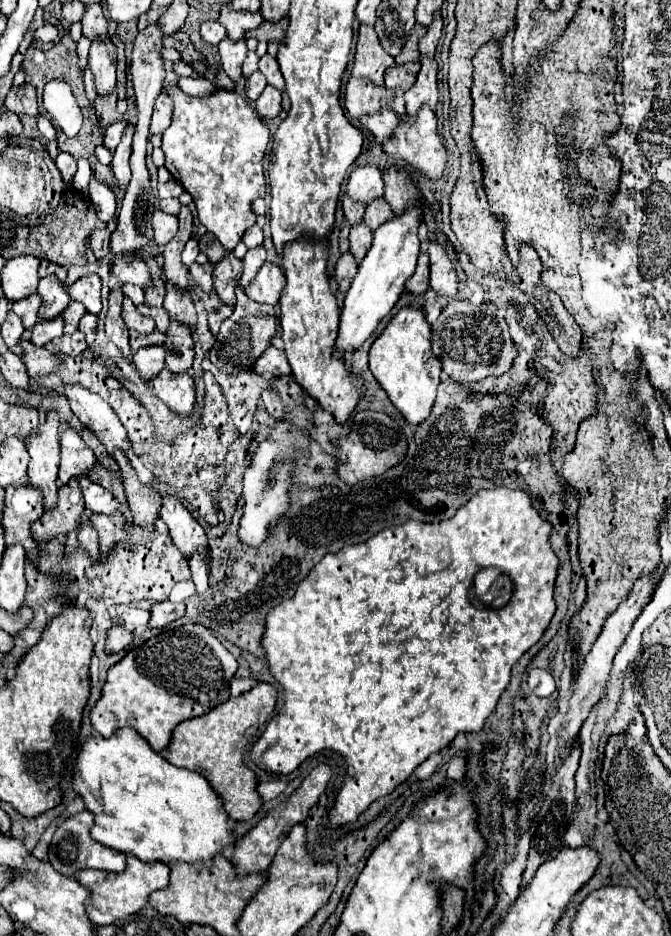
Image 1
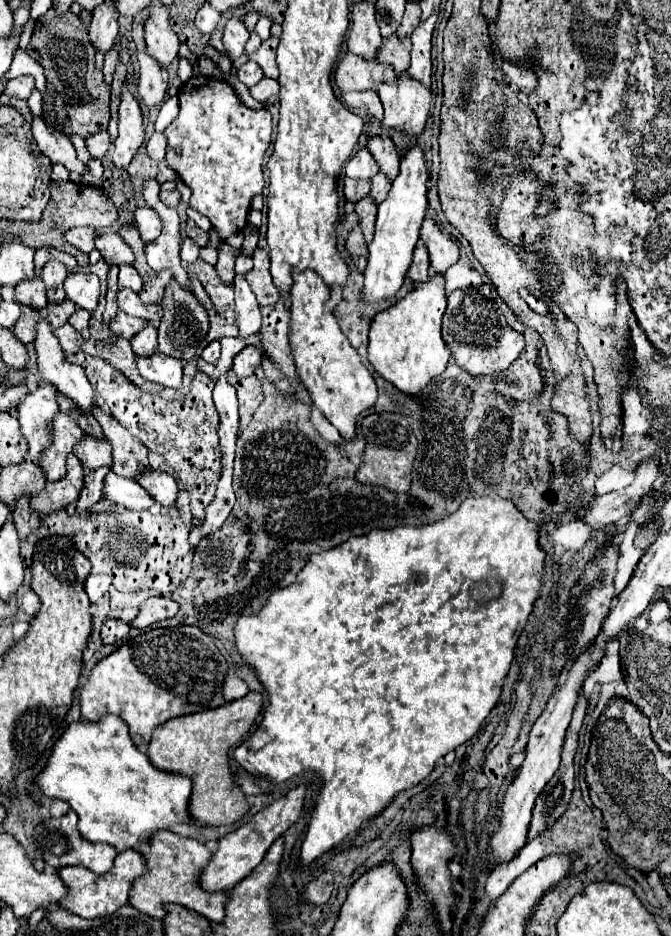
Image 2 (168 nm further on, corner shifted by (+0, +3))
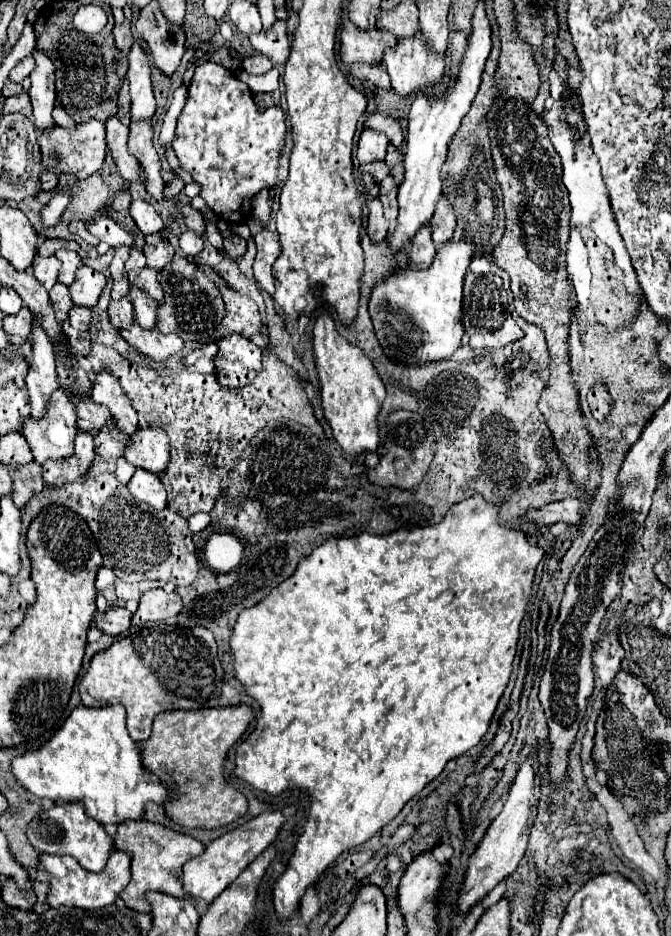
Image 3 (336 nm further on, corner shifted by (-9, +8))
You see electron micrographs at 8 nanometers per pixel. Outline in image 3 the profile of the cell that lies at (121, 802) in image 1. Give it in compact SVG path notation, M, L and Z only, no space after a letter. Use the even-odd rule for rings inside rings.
M121 704L105 708L77 706L41 748L17 756L11 762L11 772L25 790L39 798L81 802L87 816L99 824L141 820L145 802L163 804L171 798L159 778L141 766L141 752L127 734L125 708Z

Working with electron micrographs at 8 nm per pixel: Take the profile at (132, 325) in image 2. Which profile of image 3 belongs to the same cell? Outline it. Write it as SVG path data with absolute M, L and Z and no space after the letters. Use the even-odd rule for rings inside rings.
M121 298L117 302L111 300L107 312L109 312L109 322L115 328L125 328L125 326L129 326L135 320L135 316L133 316L133 304L131 304L129 298Z

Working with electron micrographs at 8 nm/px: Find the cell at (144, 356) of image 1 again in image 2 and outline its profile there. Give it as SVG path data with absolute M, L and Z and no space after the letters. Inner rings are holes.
M148 325L144 331L140 331L130 343L132 343L132 351L138 357L158 353L158 349L156 349L156 329L152 325Z

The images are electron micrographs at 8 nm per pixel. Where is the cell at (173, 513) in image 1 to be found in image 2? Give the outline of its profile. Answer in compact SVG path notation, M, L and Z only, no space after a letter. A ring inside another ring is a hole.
M152 469L150 473L144 473L138 483L162 505L162 507L176 507L176 499L178 499L178 485L176 479L168 473L156 471Z

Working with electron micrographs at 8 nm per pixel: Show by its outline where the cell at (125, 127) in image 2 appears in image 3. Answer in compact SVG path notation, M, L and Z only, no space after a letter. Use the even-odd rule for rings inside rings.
M135 42L129 52L129 92L131 92L131 120L151 118L155 114L155 96L151 90L151 60L147 52Z

